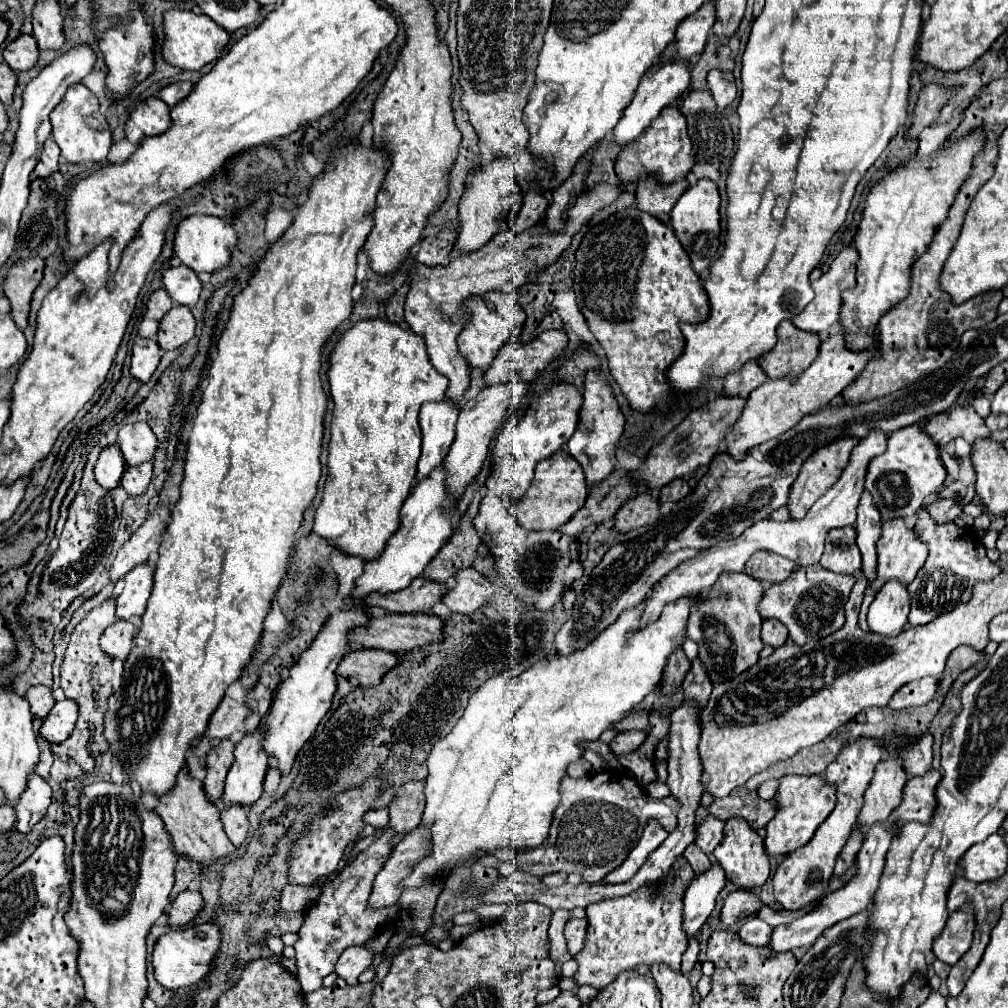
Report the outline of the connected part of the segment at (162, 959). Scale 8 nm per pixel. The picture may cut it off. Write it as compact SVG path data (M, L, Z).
M210 922L162 934L156 940L156 946L152 952L156 982L168 990L176 990L176 988L192 986L196 982L206 980L208 972L212 972L214 968L214 954L218 952L218 946L220 946L220 934L218 934L218 928Z

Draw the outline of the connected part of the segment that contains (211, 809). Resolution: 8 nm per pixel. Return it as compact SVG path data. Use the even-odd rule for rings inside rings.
M186 766L180 770L176 786L170 792L158 796L158 806L154 810L164 820L164 826L172 836L176 854L190 856L192 860L198 862L198 866L204 866L212 858L226 858L228 854L234 852L234 844L228 840L228 836L222 830L220 810L216 808L214 802L206 798L202 782L194 780Z

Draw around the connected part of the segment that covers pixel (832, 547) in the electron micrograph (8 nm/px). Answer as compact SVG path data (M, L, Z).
M854 526L836 528L828 534L826 550L820 560L824 568L840 574L860 574L860 560Z

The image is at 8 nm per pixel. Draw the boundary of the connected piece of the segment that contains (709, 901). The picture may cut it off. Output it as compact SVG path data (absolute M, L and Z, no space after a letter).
M712 864L706 872L696 874L684 896L684 930L696 934L714 910L716 896L724 888L724 868Z

